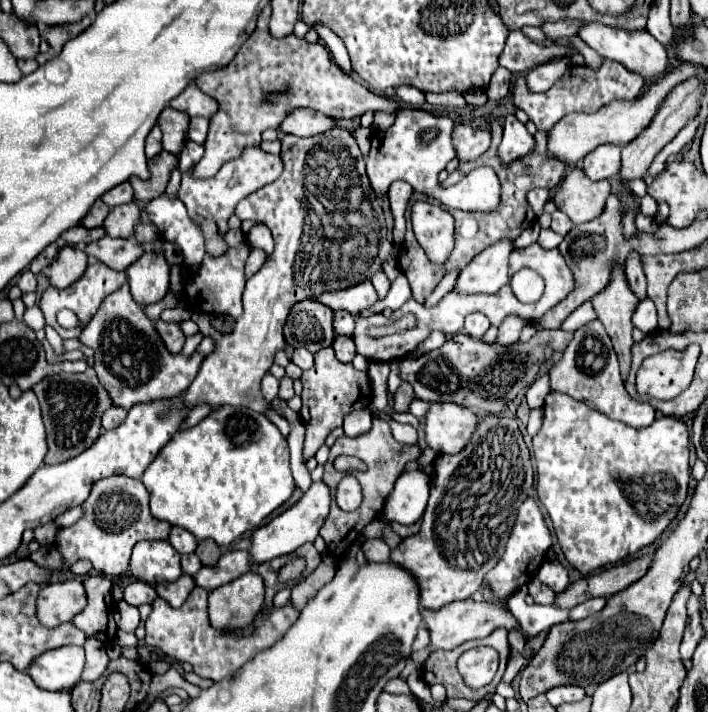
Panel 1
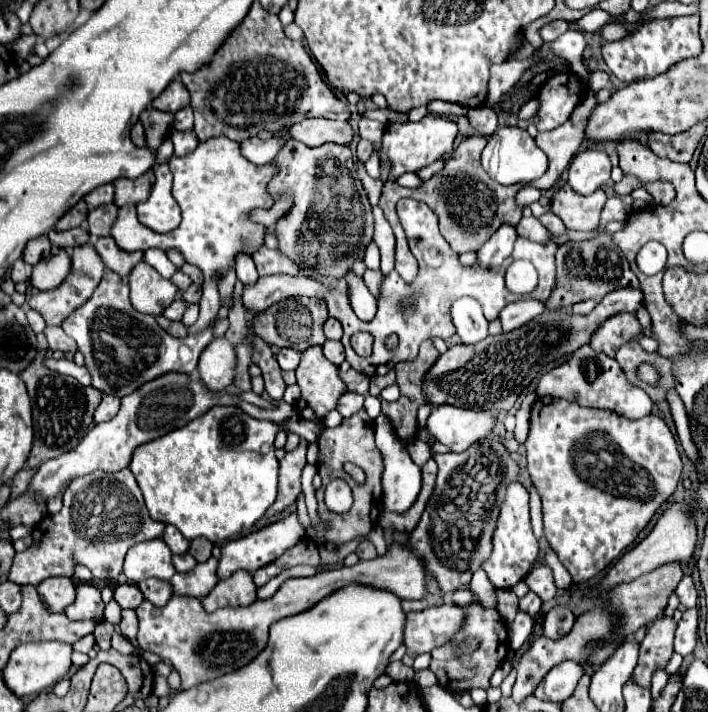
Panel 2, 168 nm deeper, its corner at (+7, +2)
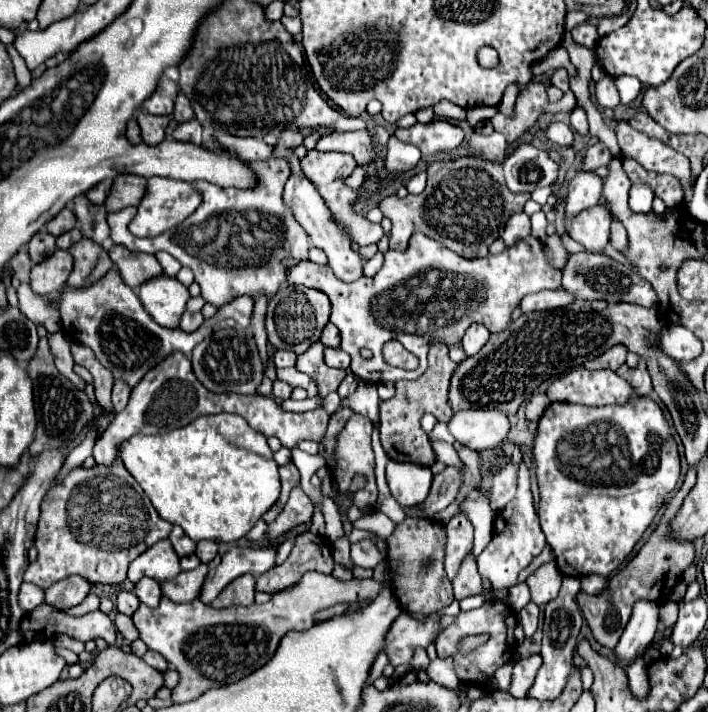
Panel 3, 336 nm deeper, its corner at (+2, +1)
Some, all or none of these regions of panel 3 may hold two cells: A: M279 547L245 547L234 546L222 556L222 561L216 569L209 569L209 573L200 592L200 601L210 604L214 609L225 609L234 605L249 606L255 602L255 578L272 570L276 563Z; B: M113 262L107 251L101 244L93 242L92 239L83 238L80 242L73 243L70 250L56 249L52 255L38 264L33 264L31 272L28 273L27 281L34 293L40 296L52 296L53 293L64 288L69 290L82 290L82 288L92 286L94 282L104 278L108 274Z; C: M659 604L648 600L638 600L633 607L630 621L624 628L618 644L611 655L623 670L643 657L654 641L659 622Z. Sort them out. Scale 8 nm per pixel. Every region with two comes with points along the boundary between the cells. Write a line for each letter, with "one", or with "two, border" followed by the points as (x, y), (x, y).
A: two, border (255, 577), (252, 574), (245, 573), (234, 578), (208, 603)
B: two, border (69, 250), (68, 252), (72, 257), (72, 269), (65, 280), (65, 287)
C: one

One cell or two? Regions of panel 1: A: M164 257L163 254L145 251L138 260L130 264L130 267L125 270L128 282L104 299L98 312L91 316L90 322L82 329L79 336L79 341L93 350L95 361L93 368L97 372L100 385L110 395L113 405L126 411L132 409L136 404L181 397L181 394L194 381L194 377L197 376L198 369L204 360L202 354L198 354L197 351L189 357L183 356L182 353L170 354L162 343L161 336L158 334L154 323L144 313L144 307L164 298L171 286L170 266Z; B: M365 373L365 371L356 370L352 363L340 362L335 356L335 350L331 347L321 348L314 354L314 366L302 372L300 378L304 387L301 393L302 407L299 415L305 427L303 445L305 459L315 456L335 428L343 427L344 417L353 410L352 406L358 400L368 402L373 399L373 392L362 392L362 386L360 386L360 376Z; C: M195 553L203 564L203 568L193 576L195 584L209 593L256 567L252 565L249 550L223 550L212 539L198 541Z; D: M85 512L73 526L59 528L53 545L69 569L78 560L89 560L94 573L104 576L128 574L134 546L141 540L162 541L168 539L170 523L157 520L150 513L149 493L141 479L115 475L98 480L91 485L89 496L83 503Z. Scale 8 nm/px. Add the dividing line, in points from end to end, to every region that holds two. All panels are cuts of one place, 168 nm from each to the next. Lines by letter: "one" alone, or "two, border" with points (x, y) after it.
A: two, border (128, 283), (131, 295), (143, 307)
B: one
C: two, border (224, 550), (215, 564), (203, 567)
D: one

